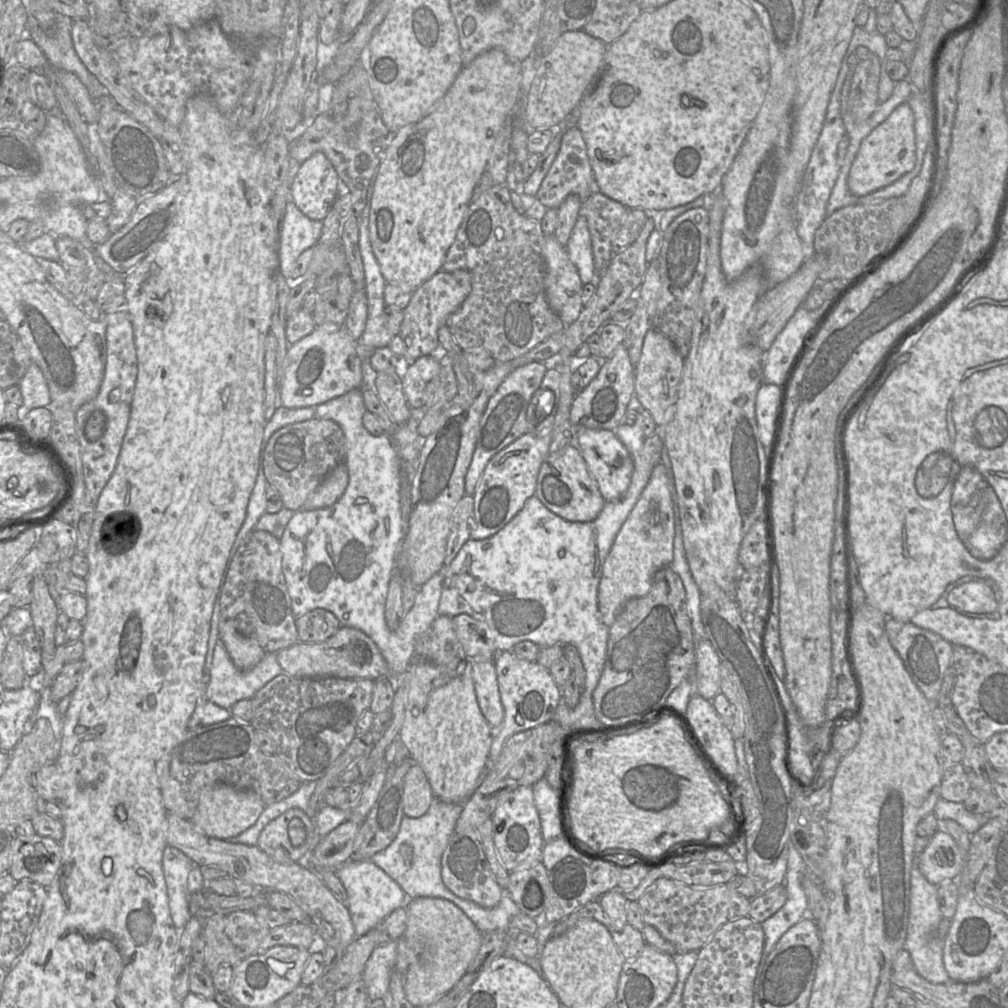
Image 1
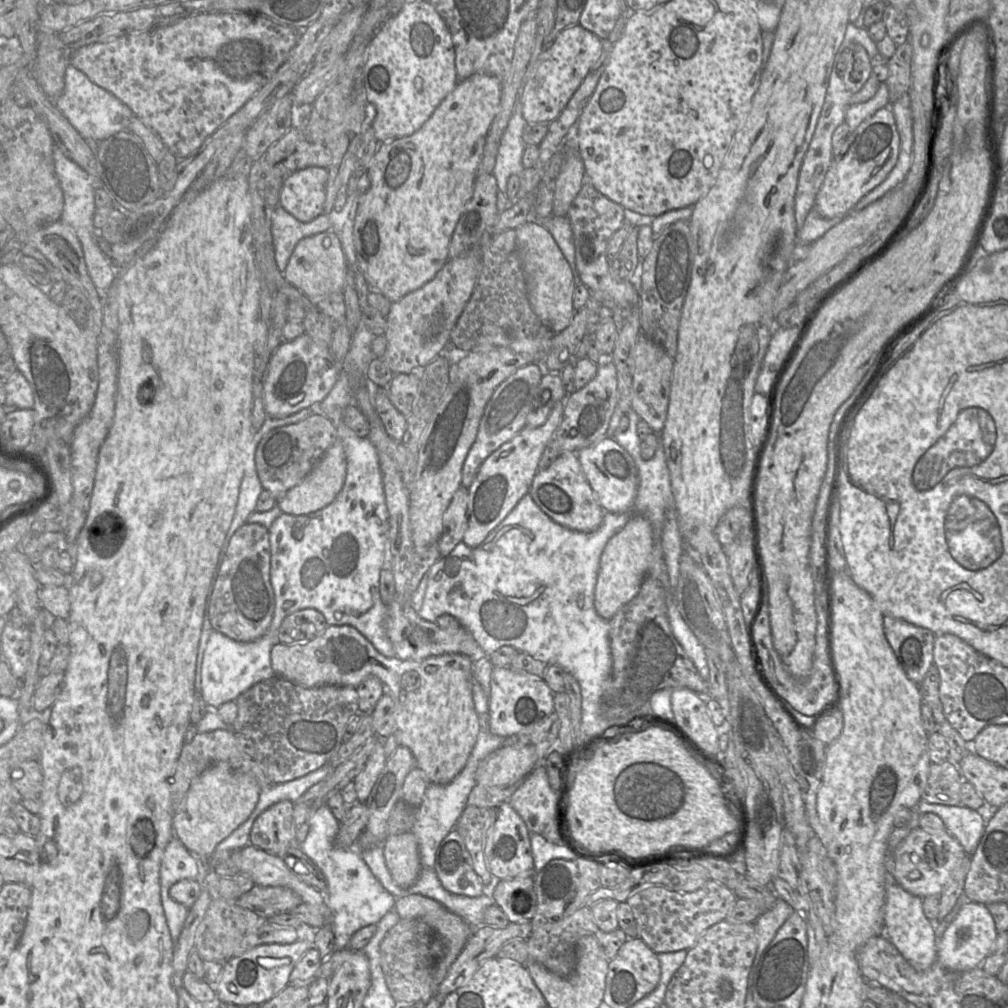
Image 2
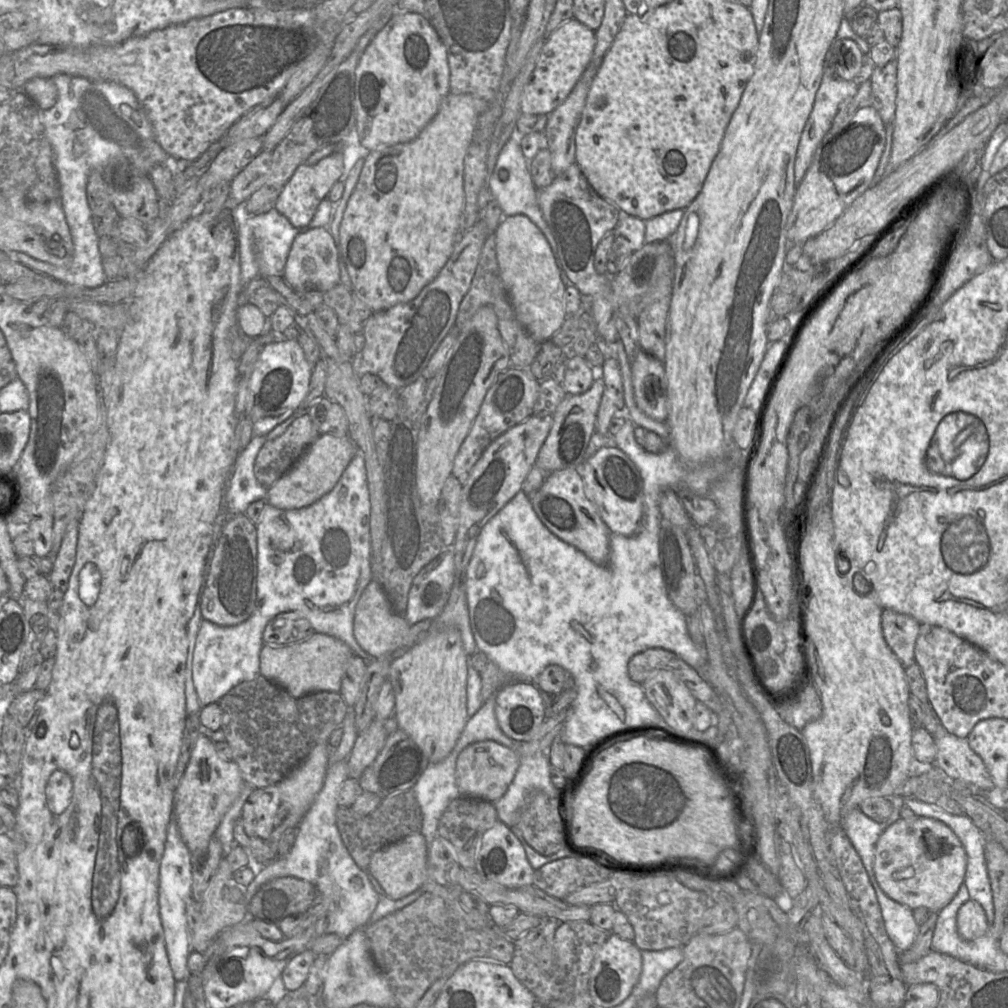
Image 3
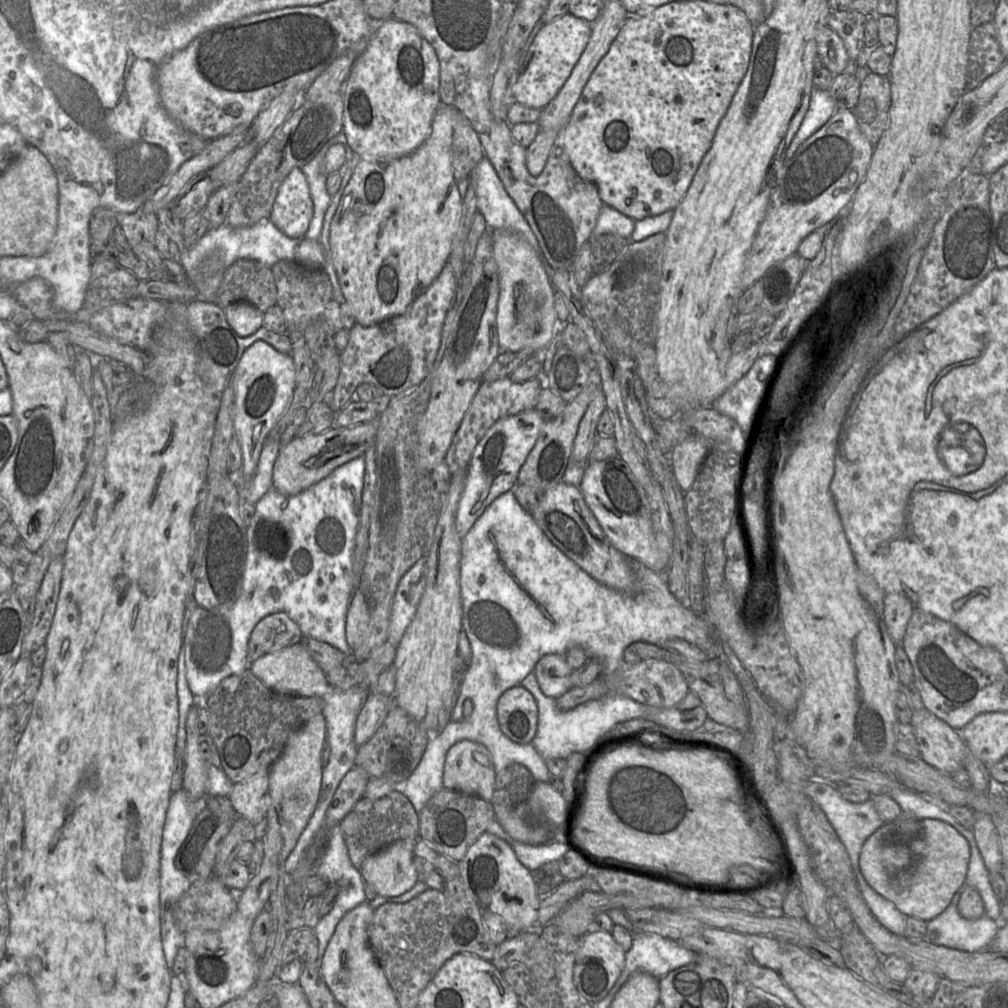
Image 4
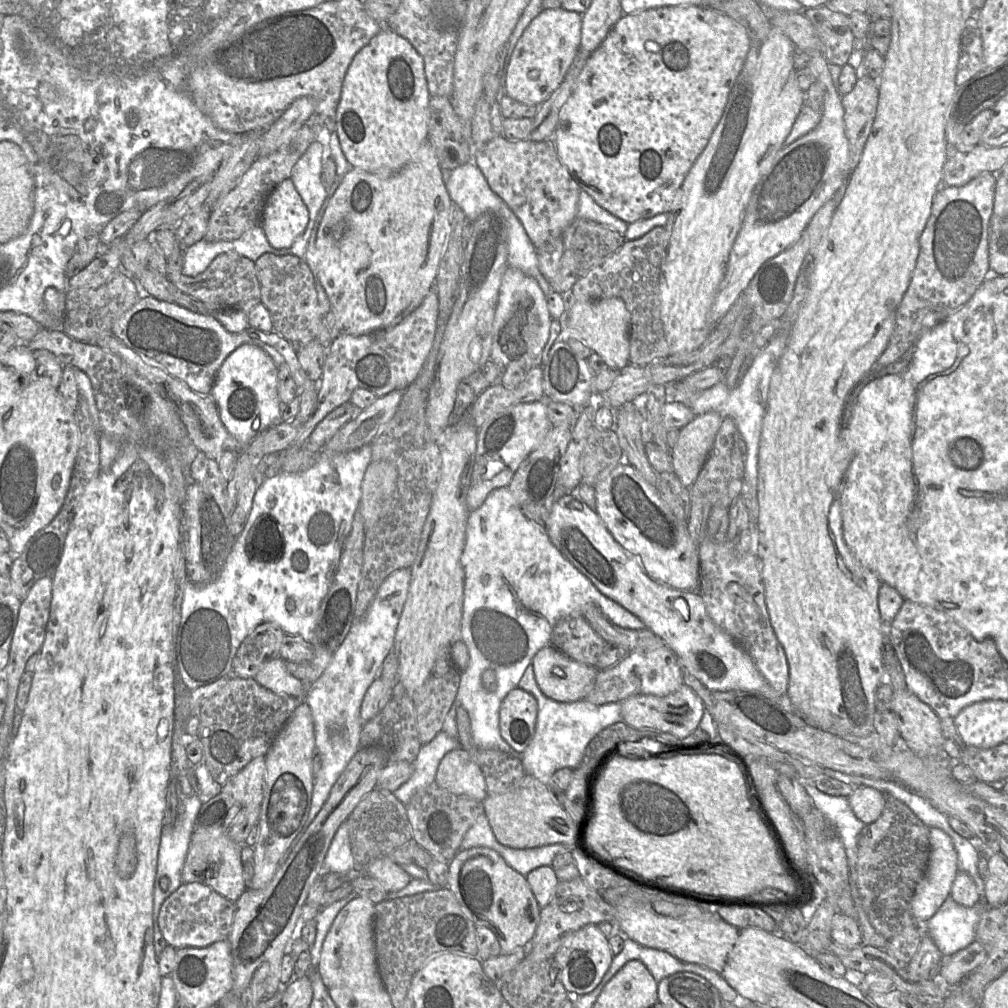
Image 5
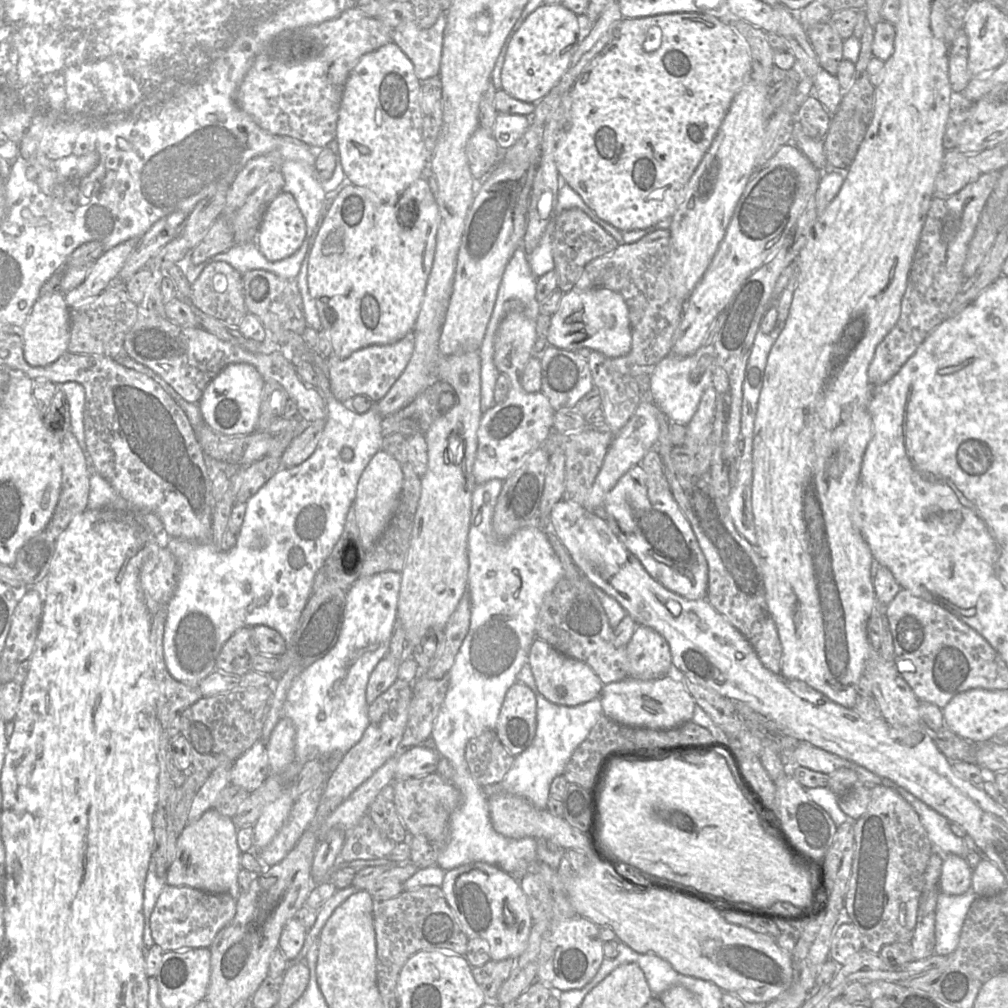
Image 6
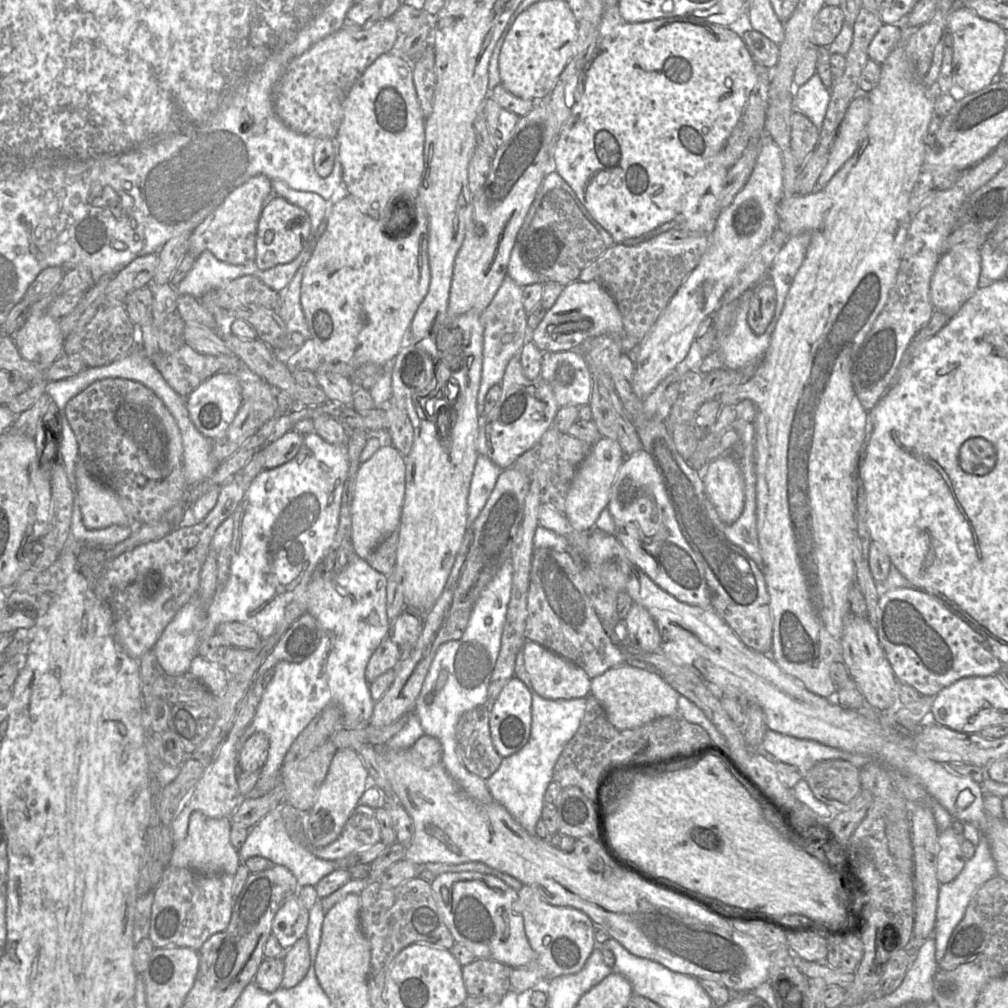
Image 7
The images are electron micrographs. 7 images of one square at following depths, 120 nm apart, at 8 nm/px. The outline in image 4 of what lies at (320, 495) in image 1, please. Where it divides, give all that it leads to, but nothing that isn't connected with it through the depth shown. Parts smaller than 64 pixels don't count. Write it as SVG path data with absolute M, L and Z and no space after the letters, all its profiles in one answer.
M379 419L361 422L354 426L331 427L314 435L295 437L291 442L280 446L274 463L272 488L285 495L296 495L331 474L337 467L363 455L375 442Z

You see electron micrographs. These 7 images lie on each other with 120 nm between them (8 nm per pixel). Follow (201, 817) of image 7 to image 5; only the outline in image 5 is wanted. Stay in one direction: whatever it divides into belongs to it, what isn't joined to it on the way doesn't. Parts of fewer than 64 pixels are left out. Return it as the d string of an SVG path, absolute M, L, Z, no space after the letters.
M197 829L192 833L189 842L182 869L182 882L184 884L191 882L205 884L235 903L247 888L243 878L243 863L240 857L241 846L231 840L227 833Z

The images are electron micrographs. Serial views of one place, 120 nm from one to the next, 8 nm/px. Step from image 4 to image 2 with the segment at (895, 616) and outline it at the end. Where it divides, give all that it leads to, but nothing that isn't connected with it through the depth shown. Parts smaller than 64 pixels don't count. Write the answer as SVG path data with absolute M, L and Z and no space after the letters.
M884 615L885 637L907 676L919 684L934 665L935 634L907 621Z

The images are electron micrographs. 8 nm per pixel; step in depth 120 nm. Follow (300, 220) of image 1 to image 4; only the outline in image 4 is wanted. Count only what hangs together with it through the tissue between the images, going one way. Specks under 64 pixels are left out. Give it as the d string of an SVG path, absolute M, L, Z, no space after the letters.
M269 218L248 227L231 227L226 223L209 228L207 232L191 248L184 250L179 262L188 280L194 282L199 291L199 298L195 300L211 301L225 270L238 259L255 260L267 267L273 266L281 260L293 260L295 249L304 239L290 238L283 234Z

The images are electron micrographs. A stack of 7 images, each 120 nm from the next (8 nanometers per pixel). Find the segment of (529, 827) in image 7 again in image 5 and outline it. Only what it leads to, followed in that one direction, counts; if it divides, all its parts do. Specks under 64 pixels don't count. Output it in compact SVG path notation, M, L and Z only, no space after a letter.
M532 664L529 665L518 683L518 687L531 693L538 704L538 714L536 727L533 738L524 752L521 754L521 761L526 774L540 780L547 784L550 782L552 775L558 769L578 767L584 751L588 743L604 728L617 723L616 719L598 729L592 737L582 736L585 728L581 728L580 721L585 720L586 717L591 717L596 714L584 713L584 708L591 708L589 706L602 706L590 703L586 700L579 700L575 702L557 702L546 697L538 687L534 675Z

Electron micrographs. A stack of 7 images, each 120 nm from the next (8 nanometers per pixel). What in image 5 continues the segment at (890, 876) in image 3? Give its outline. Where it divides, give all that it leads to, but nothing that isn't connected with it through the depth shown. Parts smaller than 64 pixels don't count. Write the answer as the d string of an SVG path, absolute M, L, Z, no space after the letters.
M929 828L930 856L927 869L918 883L911 901L911 908L919 924L926 923L950 895L953 882L958 874L958 856L951 838L939 828Z

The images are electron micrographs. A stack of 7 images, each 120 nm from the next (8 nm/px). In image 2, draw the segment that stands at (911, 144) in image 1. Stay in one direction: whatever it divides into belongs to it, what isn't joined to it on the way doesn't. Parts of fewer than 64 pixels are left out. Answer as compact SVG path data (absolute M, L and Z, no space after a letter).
M890 102L865 119L853 131L853 140L847 151L834 157L813 208L826 218L846 214L865 194L888 176L897 162L899 150L900 136Z

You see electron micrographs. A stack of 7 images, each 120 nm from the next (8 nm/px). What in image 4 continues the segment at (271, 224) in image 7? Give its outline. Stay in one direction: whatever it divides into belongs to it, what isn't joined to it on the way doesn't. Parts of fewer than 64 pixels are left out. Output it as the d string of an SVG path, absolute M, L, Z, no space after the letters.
M296 167L282 182L269 219L286 236L300 238L307 232L312 217L308 182L301 168Z

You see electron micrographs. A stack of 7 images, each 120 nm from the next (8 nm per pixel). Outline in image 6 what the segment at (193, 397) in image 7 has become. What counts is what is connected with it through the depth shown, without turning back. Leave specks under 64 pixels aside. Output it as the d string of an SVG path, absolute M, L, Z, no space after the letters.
M251 364L226 366L204 389L198 404L204 421L215 431L226 435L244 435L256 431L265 380Z

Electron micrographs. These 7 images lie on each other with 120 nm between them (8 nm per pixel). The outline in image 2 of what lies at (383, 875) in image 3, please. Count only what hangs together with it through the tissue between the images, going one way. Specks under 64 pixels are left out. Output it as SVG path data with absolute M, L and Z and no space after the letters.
M412 832L387 837L382 843L384 857L393 880L402 888L413 885L421 864L418 841Z

